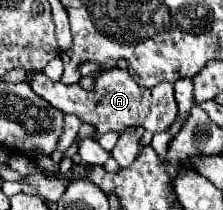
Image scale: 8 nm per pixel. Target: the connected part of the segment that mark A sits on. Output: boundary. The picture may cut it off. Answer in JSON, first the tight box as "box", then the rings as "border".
{"box":[30,68,178,140],"border":[[[112,68],[102,72],[94,80],[96,94],[86,92],[84,88],[80,88],[80,84],[66,86],[62,82],[52,82],[42,72],[32,72],[30,84],[32,84],[32,90],[36,90],[44,100],[48,100],[52,106],[62,110],[64,114],[76,114],[82,122],[92,122],[96,126],[96,136],[94,136],[96,140],[100,138],[100,134],[106,134],[109,131],[123,133],[126,126],[142,126],[148,132],[166,132],[178,116],[170,82],[160,82],[154,88],[144,88],[136,84],[136,80],[130,76],[128,70],[122,70],[122,68]]]}

